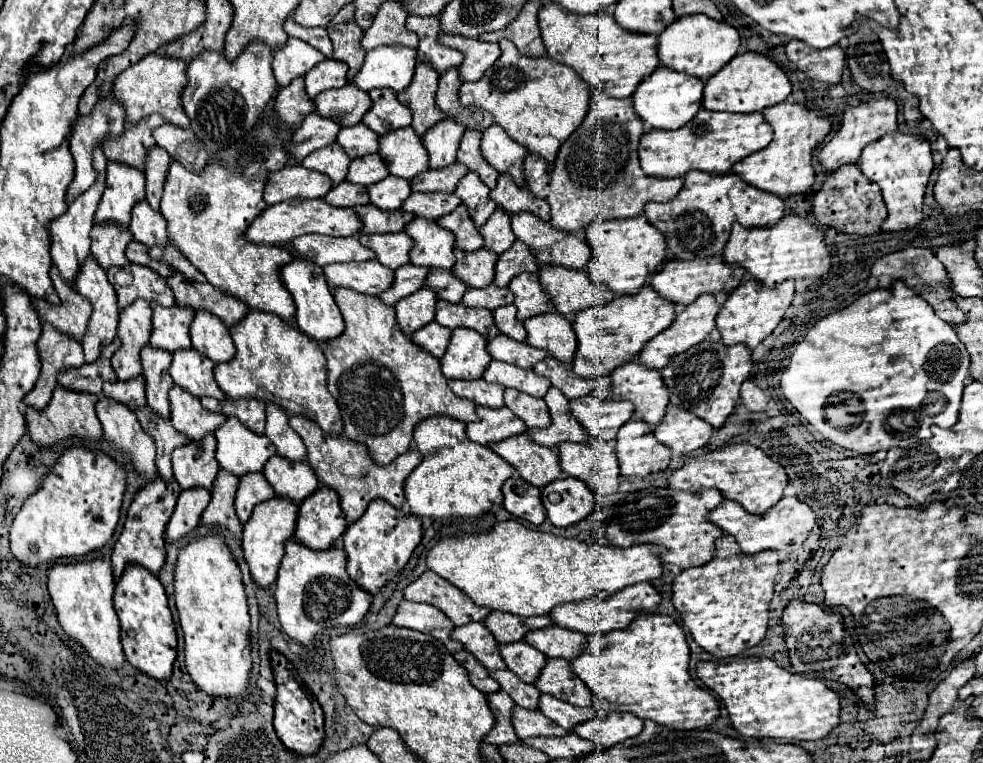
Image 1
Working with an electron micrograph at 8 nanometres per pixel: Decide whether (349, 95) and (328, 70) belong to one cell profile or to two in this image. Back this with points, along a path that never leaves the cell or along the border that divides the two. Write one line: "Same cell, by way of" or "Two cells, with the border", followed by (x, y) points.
Two cells, with the border (313, 99), (316, 98), (316, 96), (319, 96), (322, 92), (325, 92), (326, 90), (331, 90), (334, 88), (343, 88), (347, 83)

